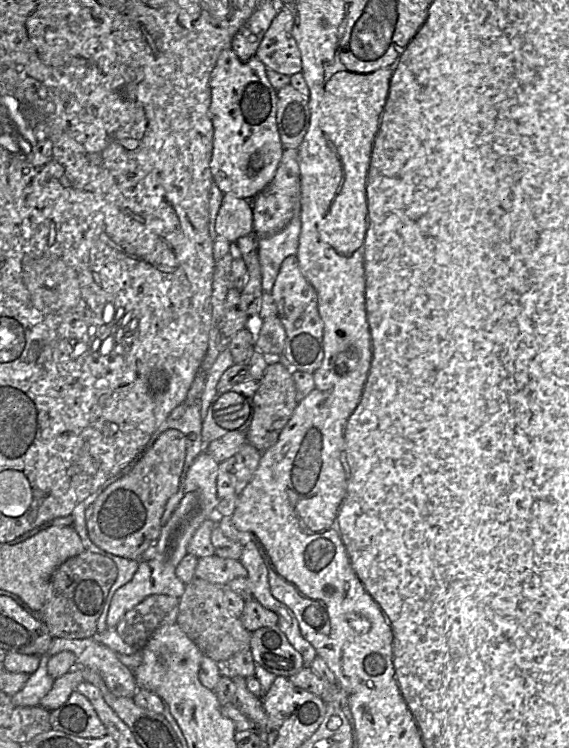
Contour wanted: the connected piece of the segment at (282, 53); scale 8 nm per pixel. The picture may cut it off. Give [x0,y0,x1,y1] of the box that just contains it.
[254,5,302,76]

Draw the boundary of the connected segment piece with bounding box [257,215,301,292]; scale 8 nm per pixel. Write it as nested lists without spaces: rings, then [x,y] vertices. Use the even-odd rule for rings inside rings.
[[[295,216],[281,231],[257,238],[262,289],[271,292],[283,260],[296,255],[301,232],[301,217]]]

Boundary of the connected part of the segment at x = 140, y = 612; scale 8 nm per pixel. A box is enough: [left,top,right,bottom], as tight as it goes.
[115,595,179,649]

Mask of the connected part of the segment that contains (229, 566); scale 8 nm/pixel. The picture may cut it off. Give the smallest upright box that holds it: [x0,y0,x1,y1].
[195,554,247,587]

